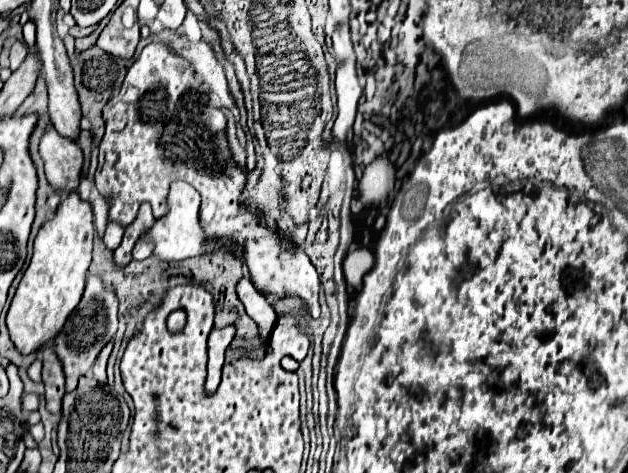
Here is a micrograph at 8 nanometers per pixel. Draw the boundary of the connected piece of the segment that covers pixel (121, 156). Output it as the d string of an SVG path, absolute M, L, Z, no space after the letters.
M153 42L143 48L141 56L127 70L119 94L105 104L103 120L107 130L99 144L99 164L94 182L99 194L111 196L109 220L125 226L131 224L143 202L151 204L155 218L165 216L169 184L175 180L185 180L201 194L201 226L207 232L207 236L219 236L219 238L231 236L237 240L239 246L245 248L243 262L247 264L251 280L257 286L257 290L267 290L275 298L297 296L305 300L307 306L311 308L312 317L319 318L321 307L317 302L317 296L321 282L311 260L307 258L307 254L299 244L295 244L287 236L277 236L277 230L271 228L257 210L253 210L249 204L241 200L241 192L247 184L247 174L243 168L237 166L237 162L231 156L227 142L227 118L223 112L217 112L215 108L207 106L209 98L201 94L199 88L195 88L193 76L195 70L185 58L171 52L165 44Z

